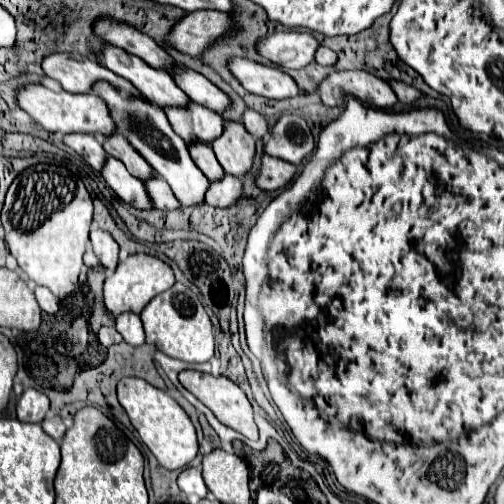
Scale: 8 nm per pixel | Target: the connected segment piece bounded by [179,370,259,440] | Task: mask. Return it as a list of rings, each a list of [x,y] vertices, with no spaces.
[[[183,370],[179,374],[179,382],[195,396],[199,398],[215,416],[219,422],[223,422],[225,426],[237,430],[239,434],[243,434],[245,438],[249,440],[257,440],[259,434],[257,434],[257,426],[253,422],[253,408],[245,396],[245,392],[229,378],[225,376],[211,376],[211,374],[205,374],[205,372],[197,372],[197,370]]]

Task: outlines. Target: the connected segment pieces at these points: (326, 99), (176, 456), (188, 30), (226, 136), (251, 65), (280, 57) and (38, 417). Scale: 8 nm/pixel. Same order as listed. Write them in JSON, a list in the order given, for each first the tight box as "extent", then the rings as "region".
[{"extent":[317,72,397,108],"region":[[[333,72],[327,78],[323,78],[323,82],[317,86],[317,94],[325,106],[339,106],[347,96],[355,96],[363,104],[375,106],[375,108],[389,108],[397,102],[389,84],[369,72]]]},{"extent":[117,378,197,470],"region":[[[121,378],[117,384],[119,404],[125,408],[141,442],[153,452],[157,462],[167,470],[181,470],[197,456],[197,434],[185,410],[163,390],[141,378]]]},{"extent":[163,10,231,56],"region":[[[195,10],[179,18],[163,42],[185,56],[199,56],[229,28],[229,24],[231,18],[227,14],[217,10]]]},{"extent":[213,120,255,178],"region":[[[225,120],[225,130],[213,142],[213,152],[217,162],[227,174],[241,178],[251,170],[255,156],[255,138],[243,128],[241,122]]]},{"extent":[229,58,299,100],"region":[[[231,58],[229,72],[241,82],[241,86],[251,92],[273,100],[283,100],[297,96],[299,88],[295,80],[279,68],[263,66],[259,62],[251,62],[245,58]]]},{"extent":[257,32,319,68],"region":[[[273,32],[257,42],[257,52],[281,68],[305,68],[319,42],[307,32]]]},{"extent":[17,388,49,422],"region":[[[25,388],[19,402],[17,402],[17,418],[21,422],[41,422],[49,410],[49,398],[35,390]]]}]

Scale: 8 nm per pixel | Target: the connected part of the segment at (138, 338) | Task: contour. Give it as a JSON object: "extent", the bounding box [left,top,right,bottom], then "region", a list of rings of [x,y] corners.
{"extent":[117,312,145,346],"region":[[[123,312],[117,316],[117,332],[123,336],[123,340],[131,346],[141,346],[145,342],[145,334],[143,334],[143,324],[139,314],[133,312]]]}

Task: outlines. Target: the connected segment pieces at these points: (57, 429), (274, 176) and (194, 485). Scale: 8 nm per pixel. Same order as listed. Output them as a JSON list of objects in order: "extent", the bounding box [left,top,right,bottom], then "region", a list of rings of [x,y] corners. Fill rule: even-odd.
[{"extent":[41,416,65,442],"region":[[[47,416],[47,418],[41,422],[41,426],[43,426],[43,430],[45,430],[53,440],[61,442],[61,438],[63,438],[63,434],[65,434],[65,424],[61,422],[59,416]]]},{"extent":[255,154,295,192],"region":[[[263,154],[263,158],[261,158],[261,168],[259,168],[257,176],[255,176],[255,186],[261,188],[261,190],[267,190],[267,192],[279,190],[279,188],[283,188],[293,176],[295,176],[293,164]]]},{"extent":[177,468,207,498],"region":[[[185,468],[179,474],[177,484],[179,484],[179,488],[185,494],[197,494],[199,498],[205,498],[207,496],[207,486],[203,482],[203,476],[201,476],[201,470],[199,468]]]}]

